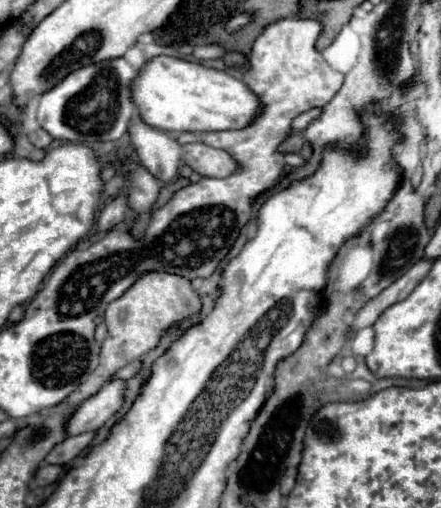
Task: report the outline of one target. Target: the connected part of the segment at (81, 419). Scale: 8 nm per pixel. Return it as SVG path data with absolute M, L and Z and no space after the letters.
M113 379L97 395L81 403L79 409L69 417L67 435L79 435L83 431L99 429L105 421L119 413L125 403L125 385L127 381Z

